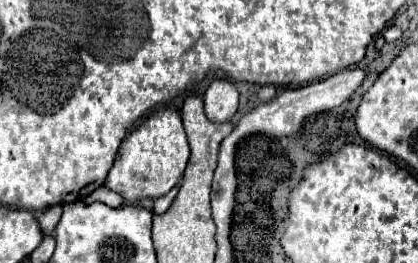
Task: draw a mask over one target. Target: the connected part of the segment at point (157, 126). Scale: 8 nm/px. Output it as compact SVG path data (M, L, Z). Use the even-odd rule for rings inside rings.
M161 107L151 113L129 137L123 139L105 185L129 203L139 199L155 199L179 183L187 161L189 143L183 131L181 115L175 107Z

